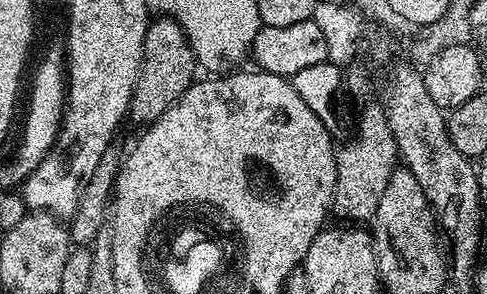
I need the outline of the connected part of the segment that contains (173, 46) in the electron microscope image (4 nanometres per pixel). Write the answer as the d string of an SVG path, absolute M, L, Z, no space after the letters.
M170 17L152 18L147 24L143 64L137 77L135 96L131 99L129 119L147 125L162 117L196 82L195 71L197 72L195 54L179 22Z

